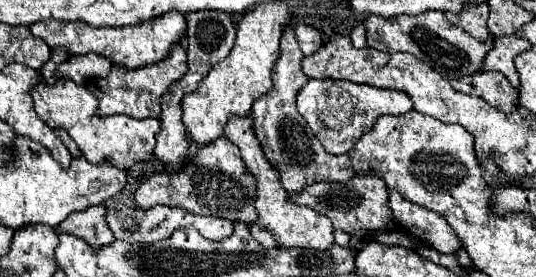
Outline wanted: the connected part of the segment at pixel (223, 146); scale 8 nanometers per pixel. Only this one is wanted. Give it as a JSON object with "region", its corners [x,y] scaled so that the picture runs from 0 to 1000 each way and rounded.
{"region":[[[405,498],[390,527],[375,527],[338,621],[293,621],[274,643],[252,693],[252,722],[263,751],[282,751],[289,736],[338,744],[360,773],[394,773],[420,794],[446,794],[457,809],[479,801],[479,765],[472,751],[472,715],[479,708],[479,657],[465,628],[446,534],[424,498]]]}

